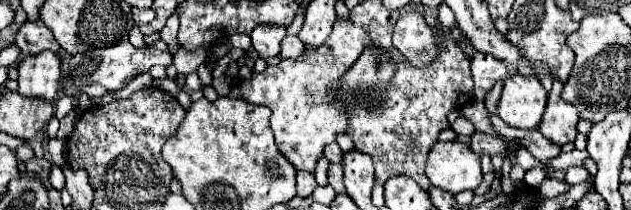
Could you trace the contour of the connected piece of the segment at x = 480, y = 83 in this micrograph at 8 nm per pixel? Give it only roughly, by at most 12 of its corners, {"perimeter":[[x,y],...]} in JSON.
{"perimeter":[[476,52],[472,58],[474,96],[508,76],[502,60]]}

